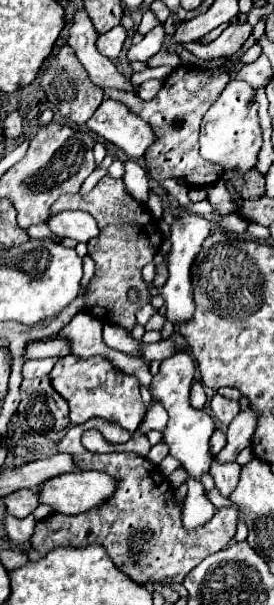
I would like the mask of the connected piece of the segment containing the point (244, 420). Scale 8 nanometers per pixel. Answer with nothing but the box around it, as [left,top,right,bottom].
[216,407,258,461]

